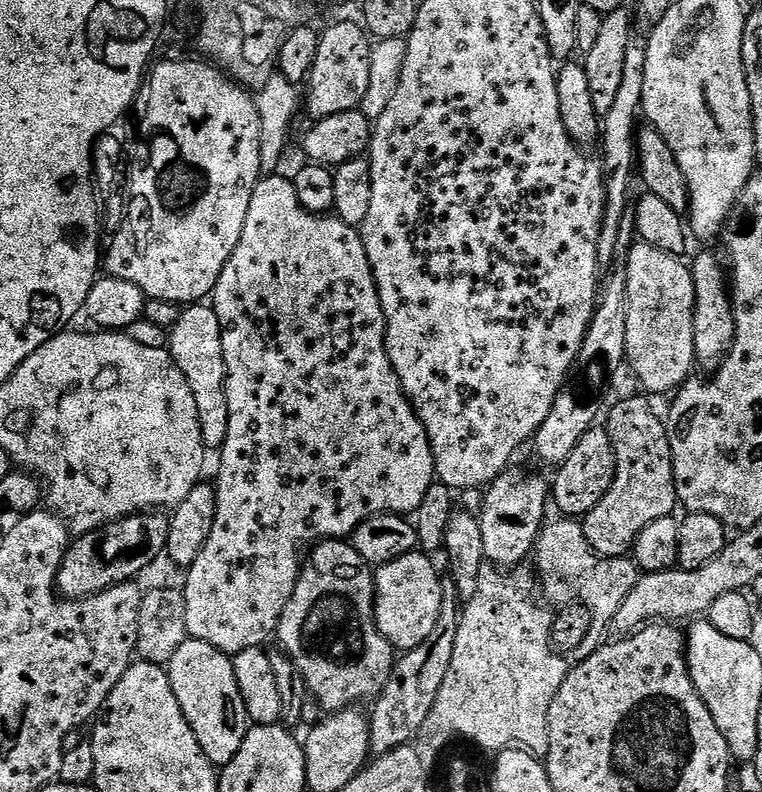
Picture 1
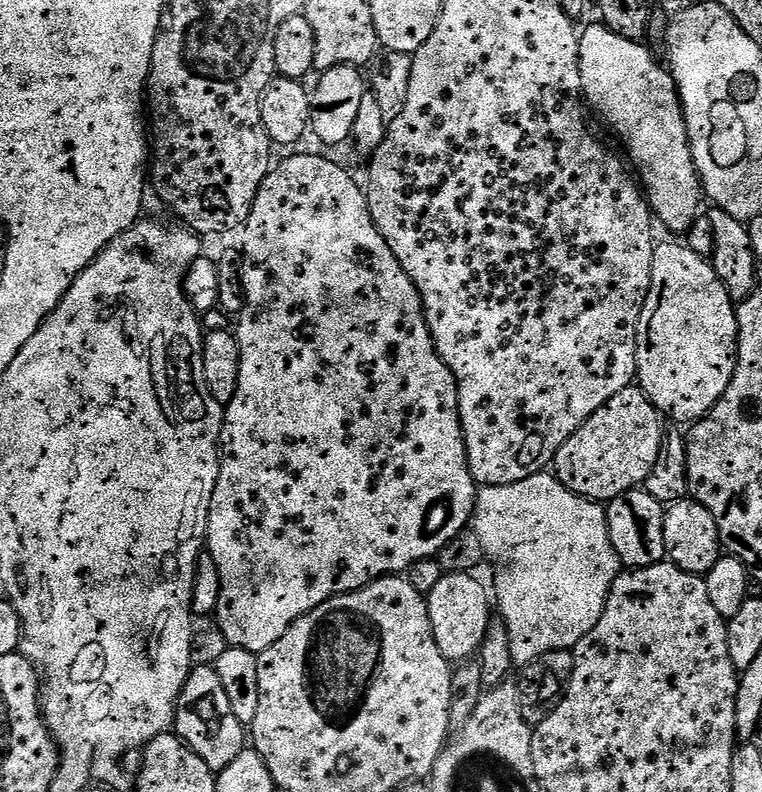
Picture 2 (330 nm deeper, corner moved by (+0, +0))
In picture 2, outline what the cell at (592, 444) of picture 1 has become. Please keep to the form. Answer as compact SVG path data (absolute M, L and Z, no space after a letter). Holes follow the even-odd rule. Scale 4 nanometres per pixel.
M639 387L623 388L614 398L610 398L590 417L583 426L577 428L569 440L565 440L554 453L556 469L554 475L574 494L585 496L587 500L607 502L623 492L631 492L648 476L648 471L656 464L660 456L660 420L661 413L648 400L648 395Z

